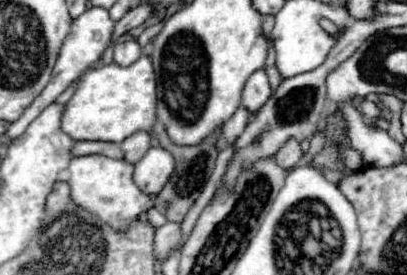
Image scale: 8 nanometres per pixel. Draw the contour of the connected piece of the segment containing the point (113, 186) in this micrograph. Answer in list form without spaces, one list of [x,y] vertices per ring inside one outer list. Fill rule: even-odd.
[[[102,154],[76,156],[68,166],[68,184],[72,188],[72,200],[110,224],[114,230],[124,230],[132,220],[146,214],[154,204],[154,196],[146,196],[132,180],[132,166],[124,160],[112,160]]]

